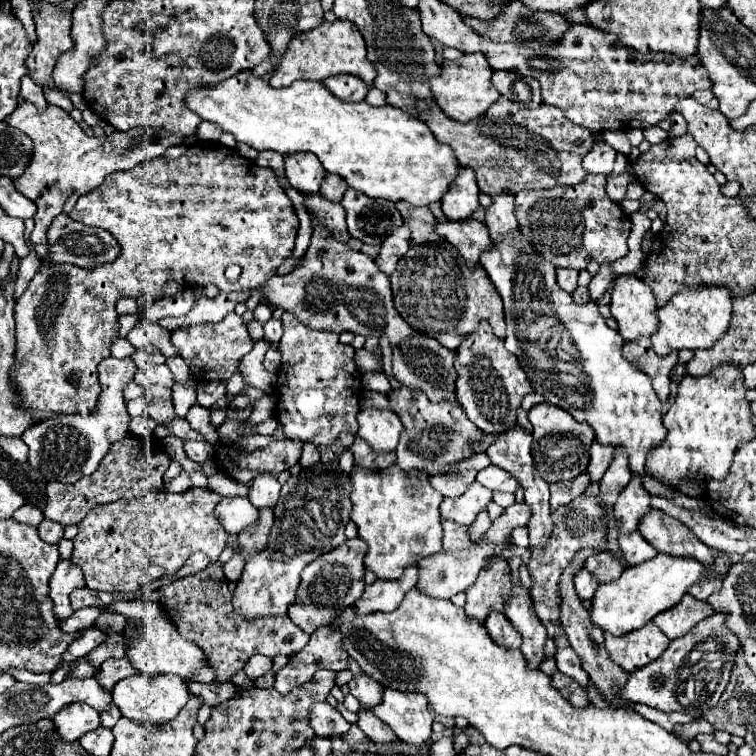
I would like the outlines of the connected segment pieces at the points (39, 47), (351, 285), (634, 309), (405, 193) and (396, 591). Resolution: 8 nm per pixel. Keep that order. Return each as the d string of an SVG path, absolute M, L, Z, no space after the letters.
M38 3L40 9L34 15L38 43L32 47L26 67L32 81L44 89L56 89L52 71L62 53L74 47L70 37L70 13L60 13L52 3Z
M314 221L312 227L312 243L302 265L284 277L274 275L258 287L258 291L264 293L264 303L292 313L310 329L388 337L392 347L392 375L400 385L420 389L432 403L450 401L458 405L454 369L456 351L450 351L436 339L422 335L400 317L392 301L388 275L384 275L370 257L340 245L322 223Z
M620 277L620 281L614 281L610 311L624 341L652 337L658 329L656 299L652 297L652 289L638 277Z
M240 71L216 87L192 91L192 95L188 95L188 107L204 121L218 123L224 131L232 133L238 141L248 143L256 151L276 151L280 155L310 151L320 159L328 173L344 177L348 187L374 199L386 199L392 203L408 201L414 207L436 203L444 197L460 169L454 151L448 145L438 143L428 125L418 117L392 105L372 107L366 101L344 103L338 97L332 97L320 81L296 81L290 87L274 89L260 81L258 75Z
M410 565L400 581L376 581L370 587L366 585L364 595L354 603L354 611L356 615L394 611L414 585L416 585L416 565Z

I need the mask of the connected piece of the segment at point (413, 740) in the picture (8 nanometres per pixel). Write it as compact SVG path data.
M384 689L384 701L380 703L380 709L374 709L374 715L384 721L400 741L416 747L422 751L422 755L428 755L428 747L432 743L432 715L428 711L428 701L424 695L416 693L402 693L394 689Z

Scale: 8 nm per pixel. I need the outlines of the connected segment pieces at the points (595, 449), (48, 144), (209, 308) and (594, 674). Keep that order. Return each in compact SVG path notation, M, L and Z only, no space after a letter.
M592 443L592 447L590 447L590 463L588 463L588 475L590 475L592 483L602 479L602 475L606 473L612 459L614 459L614 449L604 449L604 445Z
M30 101L18 103L18 109L12 111L4 121L8 121L10 127L16 127L26 137L32 139L32 159L24 173L14 179L14 187L32 199L38 207L34 215L34 229L30 233L30 241L44 243L44 233L48 231L48 225L56 215L62 213L64 201L72 191L78 193L90 193L100 185L106 175L114 171L126 171L134 169L142 159L154 159L162 157L168 147L182 145L186 141L194 141L196 135L182 135L182 133L170 133L170 131L158 131L154 127L132 127L130 131L116 131L110 137L88 137L80 125L70 117L70 113L62 111L56 105L46 105L44 111L38 111Z
M220 291L214 299L204 297L202 293L196 293L196 305L194 309L184 315L184 317L165 317L158 323L168 329L184 329L190 325L200 325L200 323L218 323L222 321L230 311L234 311L236 303L244 303L254 291L240 291L240 293L224 293Z
M582 549L580 553L574 555L574 559L570 561L570 565L564 569L562 577L560 577L560 597L562 597L562 603L560 603L560 621L562 621L562 627L568 635L568 641L570 641L570 647L580 655L582 659L582 667L584 671L590 675L590 681L594 683L594 687L606 697L606 699L612 699L612 701L624 701L620 697L620 691L624 689L626 681L628 681L628 673L624 669L620 669L618 665L612 665L612 661L608 661L608 653L604 649L604 633L600 633L600 629L596 629L590 621L588 621L588 611L582 607L578 595L576 595L576 589L574 589L574 577L580 573L580 569L584 569L584 563L588 557L600 553L600 549Z

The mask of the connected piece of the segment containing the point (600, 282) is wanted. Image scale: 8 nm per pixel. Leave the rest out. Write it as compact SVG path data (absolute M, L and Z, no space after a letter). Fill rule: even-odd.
M604 263L600 265L600 271L598 275L590 281L588 285L588 293L590 293L590 301L596 303L608 289L608 285L612 283L612 273L610 273L610 263Z

